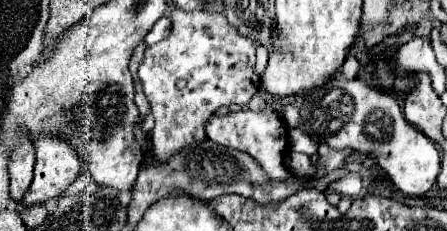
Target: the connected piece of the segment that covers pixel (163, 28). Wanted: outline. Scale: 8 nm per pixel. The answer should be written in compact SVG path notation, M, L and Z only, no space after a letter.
M162 16L162 18L156 22L156 26L150 30L150 34L144 38L146 46L154 46L156 42L160 42L160 40L168 38L168 34L170 34L170 28L172 28L172 24L170 24L170 18L168 18L168 16Z

